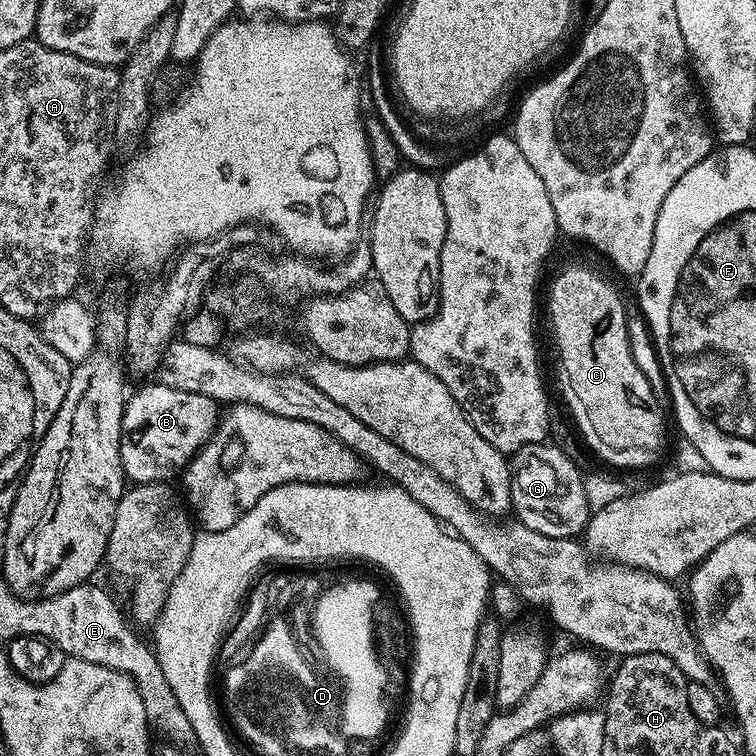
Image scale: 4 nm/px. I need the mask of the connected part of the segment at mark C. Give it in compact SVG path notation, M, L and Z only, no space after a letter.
M564 268L553 278L552 289L548 292L548 316L552 319L556 352L564 371L564 400L572 411L577 430L584 435L593 454L616 468L650 467L664 448L664 416L647 374L640 369L632 353L628 316L615 286L607 284L598 273L588 268Z

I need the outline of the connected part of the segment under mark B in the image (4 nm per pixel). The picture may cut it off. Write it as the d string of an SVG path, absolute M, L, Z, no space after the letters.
M159 382L148 384L136 393L127 397L122 418L122 434L120 435L120 457L125 477L132 484L154 484L168 482L172 475L183 473L193 456L199 452L203 444L216 433L216 425L222 415L217 401L206 394L196 394L190 390L178 390Z

